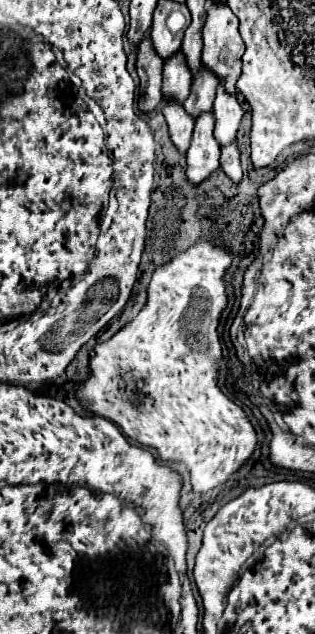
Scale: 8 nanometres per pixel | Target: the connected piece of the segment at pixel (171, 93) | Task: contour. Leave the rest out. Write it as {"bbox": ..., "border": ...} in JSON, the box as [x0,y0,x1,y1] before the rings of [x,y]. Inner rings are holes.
{"bbox":[162,55,192,103],"border":[[[176,55],[176,59],[168,59],[164,63],[164,85],[162,85],[162,97],[172,99],[176,103],[184,103],[190,95],[190,85],[192,85],[192,75],[184,71],[184,59]]]}

